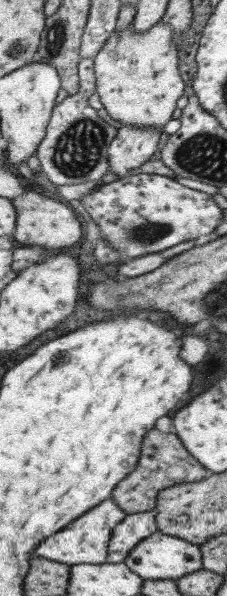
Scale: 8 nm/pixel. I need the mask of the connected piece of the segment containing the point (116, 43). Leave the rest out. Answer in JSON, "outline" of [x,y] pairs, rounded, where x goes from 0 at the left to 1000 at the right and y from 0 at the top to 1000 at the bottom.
{"outline":[[[714,35],[617,55],[581,49],[581,37],[537,52],[498,55],[458,69],[458,79],[410,97],[419,154],[476,195],[542,210],[599,213],[696,213],[709,216],[753,200],[775,181],[775,168],[806,159],[811,136],[784,121],[784,82],[758,69],[758,49]]]}

